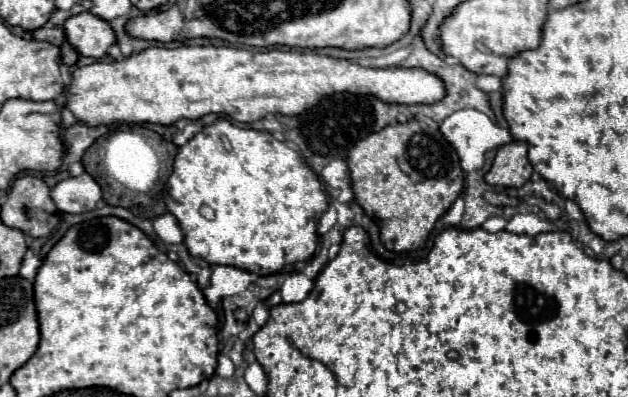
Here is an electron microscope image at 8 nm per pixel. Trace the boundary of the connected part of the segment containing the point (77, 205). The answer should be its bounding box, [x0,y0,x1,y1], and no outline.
[52,174,102,214]

